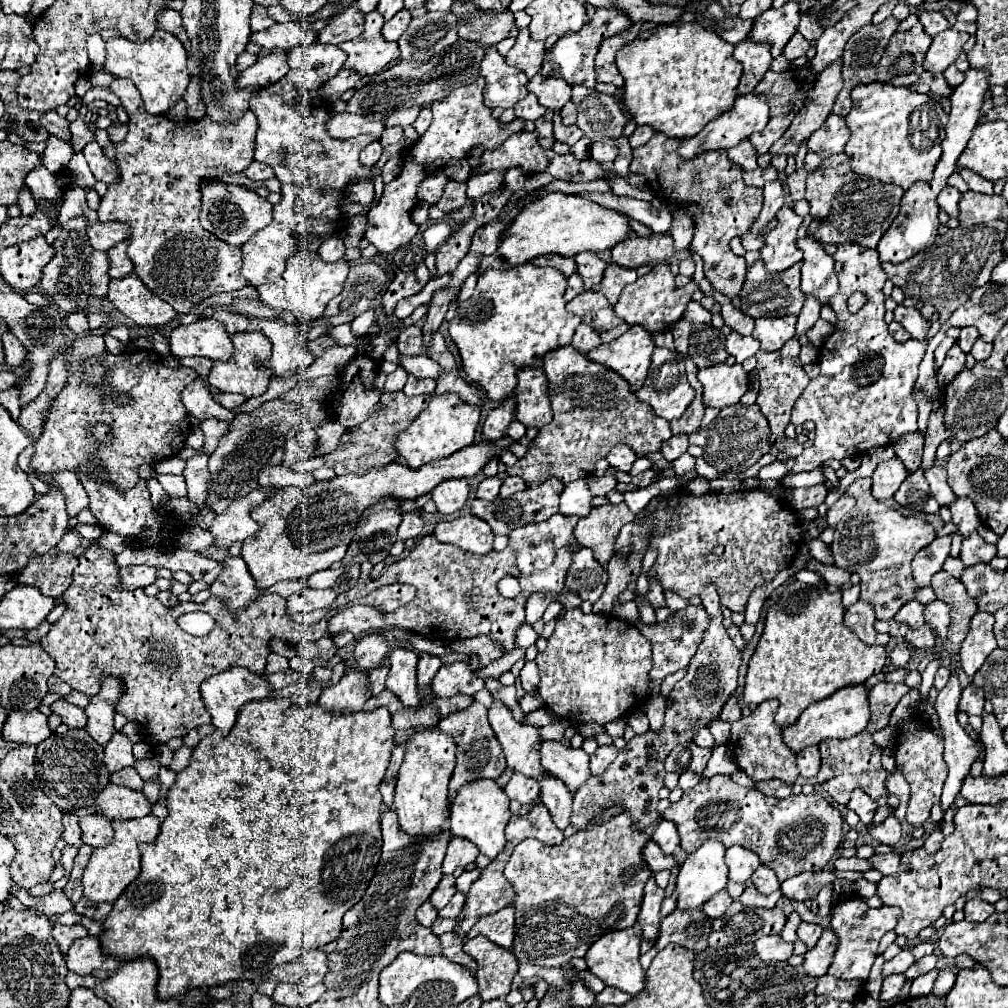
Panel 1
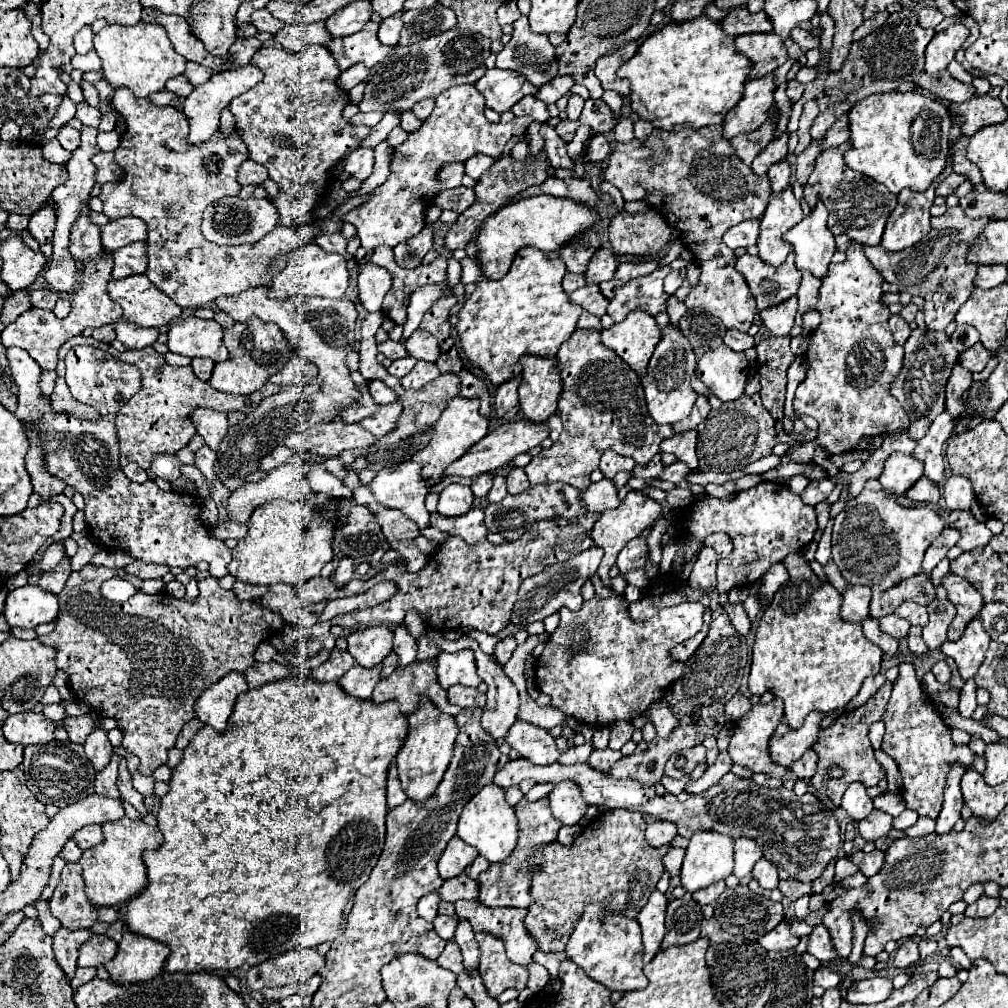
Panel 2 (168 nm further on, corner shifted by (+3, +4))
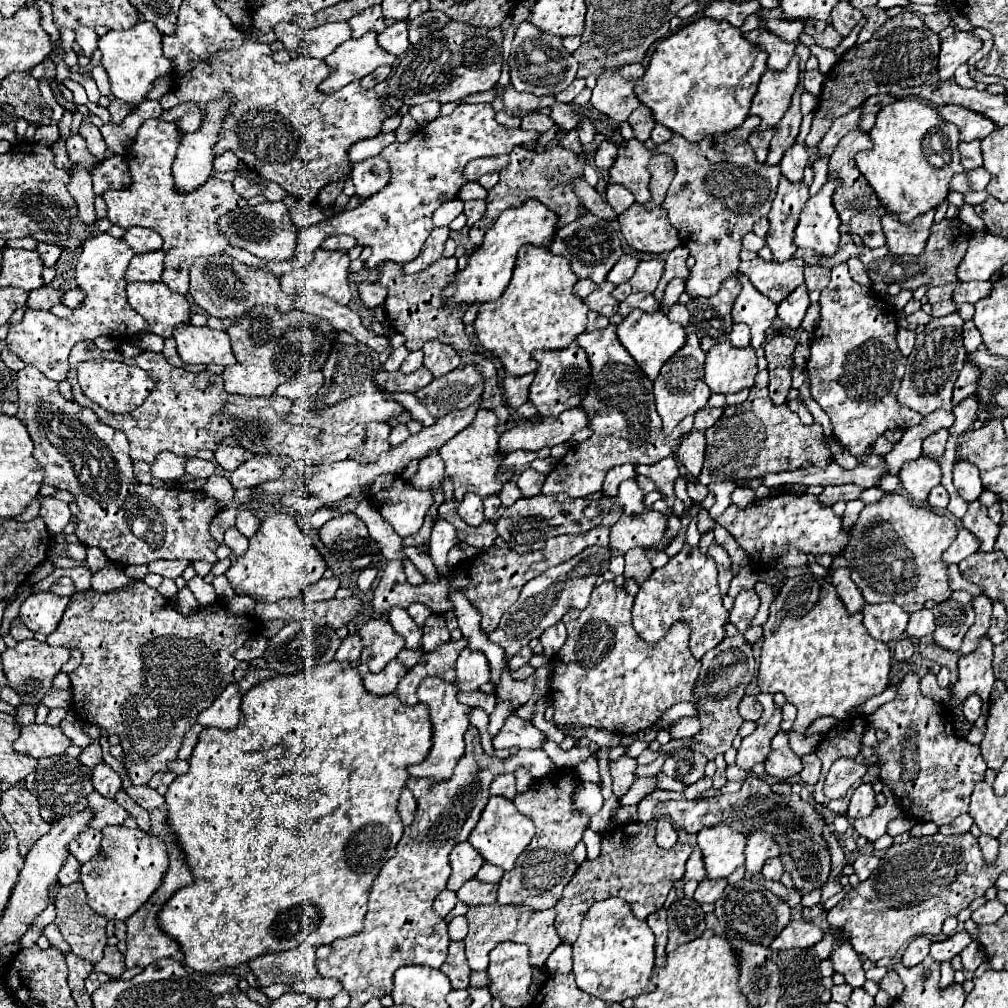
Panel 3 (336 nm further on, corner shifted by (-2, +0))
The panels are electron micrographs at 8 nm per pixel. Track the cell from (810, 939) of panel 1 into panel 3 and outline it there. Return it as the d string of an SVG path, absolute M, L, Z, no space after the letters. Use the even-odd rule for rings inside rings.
M835 941L831 961L833 961L833 965L835 965L835 971L843 973L845 981L847 981L851 987L863 987L863 985L865 985L867 979L865 979L865 971L863 971L863 967L861 967L859 955L851 949L849 943L839 945L839 943Z

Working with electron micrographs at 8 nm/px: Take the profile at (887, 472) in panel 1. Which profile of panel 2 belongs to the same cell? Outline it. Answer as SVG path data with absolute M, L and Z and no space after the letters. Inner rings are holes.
M892 453L884 461L884 471L878 477L878 481L888 493L904 495L914 485L914 481L922 477L922 469L922 463L912 455Z

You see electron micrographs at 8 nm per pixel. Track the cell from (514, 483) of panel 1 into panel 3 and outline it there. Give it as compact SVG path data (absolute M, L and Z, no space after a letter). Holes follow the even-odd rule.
M525 469L519 479L517 479L517 485L523 493L523 497L533 497L533 495L539 495L541 493L541 487L543 487L543 481L545 481L545 475L543 473L537 473L535 469Z

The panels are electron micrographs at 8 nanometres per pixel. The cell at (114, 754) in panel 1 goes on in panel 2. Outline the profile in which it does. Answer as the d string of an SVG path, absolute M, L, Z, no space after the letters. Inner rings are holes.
M112 753L110 763L98 771L96 775L96 793L106 795L106 797L120 797L118 787L116 787L116 779L118 779L118 763L122 757L118 757L116 753Z

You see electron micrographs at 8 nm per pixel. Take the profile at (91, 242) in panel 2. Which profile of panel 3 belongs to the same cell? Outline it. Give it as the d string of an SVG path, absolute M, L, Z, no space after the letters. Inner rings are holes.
M75 169L75 173L71 173L67 189L79 205L81 221L85 225L93 227L97 217L95 217L95 207L93 207L95 193L93 193L93 185L91 185L91 173L87 169Z

